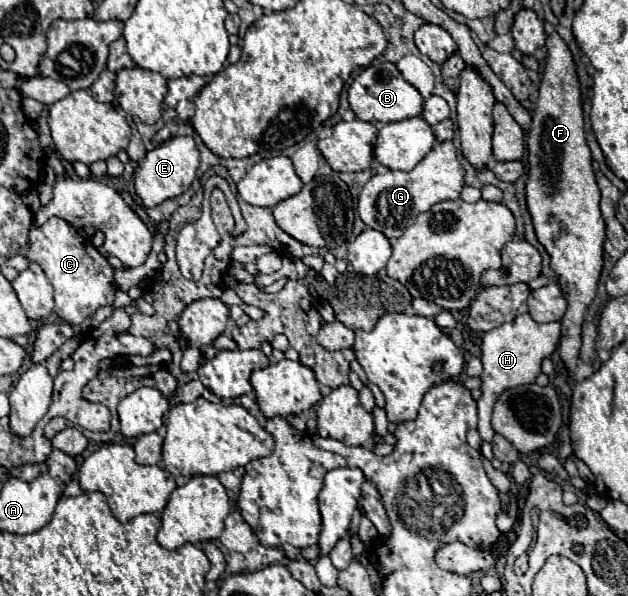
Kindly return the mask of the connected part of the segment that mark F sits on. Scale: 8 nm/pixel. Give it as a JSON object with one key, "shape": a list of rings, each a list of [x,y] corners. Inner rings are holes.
{"shape":[[[544,24],[546,30],[546,48],[548,60],[544,78],[538,88],[538,106],[532,114],[532,126],[528,134],[528,182],[526,182],[526,206],[532,216],[532,224],[536,230],[538,242],[550,254],[550,268],[558,276],[564,298],[568,300],[568,310],[562,318],[562,338],[560,338],[560,356],[566,364],[566,370],[572,374],[574,364],[578,360],[580,350],[580,326],[584,322],[584,312],[588,304],[596,296],[596,286],[602,270],[602,252],[604,252],[604,236],[606,222],[600,212],[600,188],[596,184],[596,176],[592,170],[592,154],[584,136],[584,116],[580,104],[580,84],[574,68],[572,54],[564,40],[556,34],[552,24]]]}

